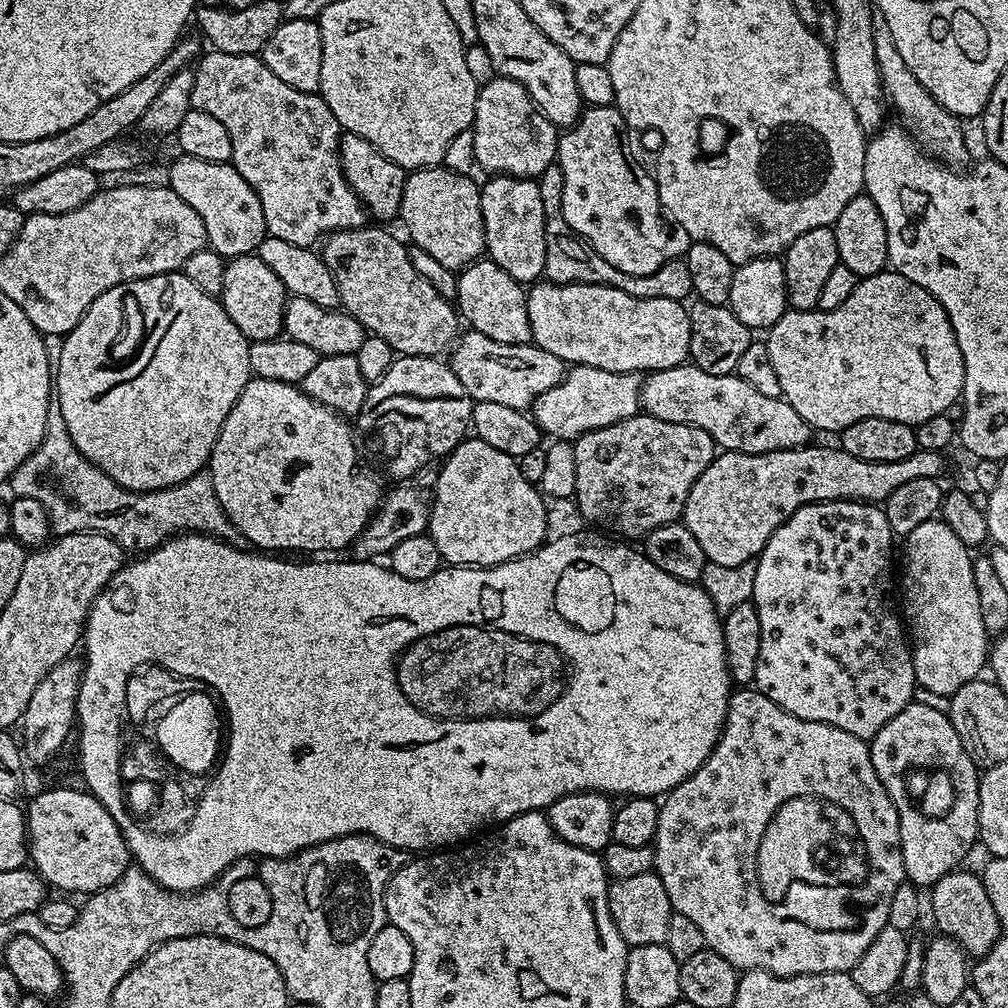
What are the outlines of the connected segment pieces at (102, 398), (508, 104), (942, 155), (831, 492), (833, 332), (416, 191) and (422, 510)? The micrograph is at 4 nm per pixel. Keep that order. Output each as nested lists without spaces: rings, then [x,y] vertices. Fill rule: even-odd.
[[[180,270],[130,280],[127,284],[119,284],[117,288],[98,294],[98,298],[94,298],[94,302],[90,302],[90,306],[82,314],[78,326],[74,326],[74,330],[70,330],[64,337],[60,360],[54,365],[54,400],[62,410],[62,418],[66,418],[66,430],[70,430],[72,444],[78,446],[80,453],[90,463],[114,478],[114,482],[118,482],[118,486],[126,490],[157,492],[163,488],[172,488],[178,482],[186,482],[186,478],[196,472],[205,471],[214,450],[214,442],[222,430],[222,422],[226,422],[226,414],[230,414],[234,402],[238,402],[238,394],[242,394],[248,381],[253,379],[249,343],[242,330],[238,330],[238,326],[230,322],[230,314],[226,314],[219,299],[194,286],[194,282],[190,282],[190,278],[186,278]],[[128,296],[140,309],[128,308]]]
[[[496,74],[489,84],[481,83],[476,93],[476,117],[471,130],[474,134],[474,158],[488,174],[517,176],[523,180],[538,178],[551,164],[557,163],[558,129],[540,113],[530,94],[518,82]]]
[[[879,10],[872,14],[872,41],[874,42],[874,58],[878,62],[880,78],[884,82],[884,90],[891,107],[900,111],[899,119],[903,127],[937,160],[949,165],[960,166],[968,156],[968,144],[964,141],[964,132],[960,129],[961,121],[947,112],[934,97],[910,74],[906,62],[902,62],[902,54],[898,54],[898,46],[894,46],[894,38],[890,35],[890,26],[886,26],[886,18],[882,18]]]
[[[805,446],[802,448],[787,448],[786,450],[778,450],[777,452],[767,452],[766,454],[742,454],[741,452],[725,452],[721,451],[716,459],[710,462],[710,466],[706,466],[706,470],[702,470],[702,474],[694,482],[694,486],[690,486],[688,497],[686,498],[686,506],[684,507],[684,515],[682,522],[690,530],[690,534],[694,534],[694,538],[698,542],[698,546],[702,546],[705,557],[711,563],[718,566],[738,566],[747,560],[755,560],[759,556],[760,551],[766,546],[766,542],[770,538],[770,534],[774,534],[774,530],[778,530],[778,526],[782,522],[786,522],[786,518],[790,518],[790,514],[794,514],[794,510],[798,510],[807,504],[817,504],[823,500],[863,500],[865,502],[885,502],[895,490],[900,486],[910,482],[911,479],[928,478],[937,479],[942,477],[944,472],[943,455],[940,452],[929,452],[927,450],[918,450],[914,454],[910,454],[910,458],[902,458],[902,462],[878,462],[871,464],[870,462],[862,462],[858,458],[854,458],[850,454],[846,454],[844,449],[839,446],[833,448],[812,448],[813,446]]]
[[[891,270],[863,277],[857,283],[854,294],[850,294],[850,298],[846,298],[846,302],[842,302],[842,306],[838,306],[838,310],[826,310],[825,312],[789,310],[784,312],[782,318],[778,318],[778,322],[774,322],[774,326],[767,329],[766,336],[768,336],[766,343],[770,354],[770,363],[774,365],[774,371],[778,373],[778,386],[782,386],[782,399],[790,402],[790,406],[794,406],[794,410],[798,410],[800,417],[817,433],[838,434],[842,430],[846,430],[846,426],[854,426],[854,422],[862,422],[862,418],[890,418],[915,426],[926,422],[926,418],[945,415],[949,411],[948,407],[955,400],[957,403],[964,394],[962,350],[958,350],[958,338],[954,338],[954,326],[950,326],[950,318],[946,314],[946,310],[942,310],[942,302],[938,302],[938,298],[934,298],[934,294],[922,290],[922,286],[910,282],[910,278]]]
[[[417,168],[407,173],[402,190],[402,206],[399,219],[404,220],[408,227],[407,239],[426,254],[430,254],[442,266],[453,270],[463,270],[476,260],[481,259],[486,252],[486,230],[482,222],[482,206],[480,205],[481,185],[475,184],[472,176],[463,176],[451,172],[448,168]]]
[[[425,470],[411,482],[400,482],[392,487],[396,488],[390,489],[389,492],[387,489],[374,518],[362,530],[356,543],[351,545],[351,555],[357,560],[375,561],[377,558],[387,557],[388,553],[394,550],[394,546],[398,546],[398,542],[403,542],[405,538],[425,535],[428,531],[434,491],[433,473]]]

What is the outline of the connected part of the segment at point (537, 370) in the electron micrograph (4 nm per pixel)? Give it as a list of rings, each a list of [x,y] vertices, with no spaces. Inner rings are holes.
[[[471,330],[465,331],[457,339],[450,352],[450,363],[454,374],[458,374],[458,382],[462,382],[462,386],[466,386],[466,394],[470,394],[473,401],[498,402],[501,406],[521,410],[531,409],[536,399],[542,394],[546,394],[546,390],[558,386],[566,371],[564,361],[559,360],[554,354],[550,354],[550,350],[542,350],[537,344],[494,342],[494,338],[486,338],[486,334],[478,334]]]

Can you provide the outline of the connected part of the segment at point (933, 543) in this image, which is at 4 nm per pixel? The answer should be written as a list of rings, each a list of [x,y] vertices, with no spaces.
[[[940,518],[914,527],[903,542],[908,561],[904,584],[902,580],[902,616],[910,633],[916,682],[934,694],[953,696],[966,682],[977,679],[990,660],[990,637],[974,586],[974,556]]]

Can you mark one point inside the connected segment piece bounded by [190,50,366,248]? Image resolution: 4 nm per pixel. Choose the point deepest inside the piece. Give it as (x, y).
(285, 142)

